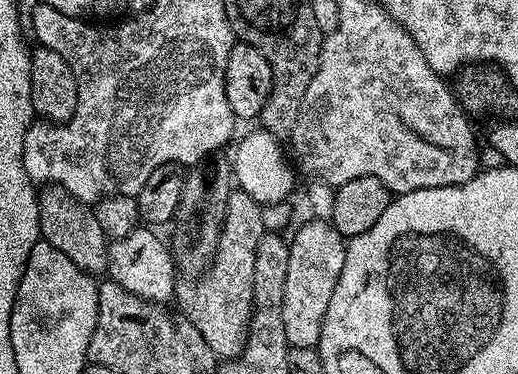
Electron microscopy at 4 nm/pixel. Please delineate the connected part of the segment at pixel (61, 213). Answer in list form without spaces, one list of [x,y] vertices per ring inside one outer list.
[[[54,184],[51,190],[38,194],[38,229],[41,237],[52,248],[60,248],[68,260],[72,260],[91,276],[105,271],[108,266],[108,239],[104,228],[100,228],[100,220],[94,218],[93,209],[85,202],[79,202],[67,190]]]

